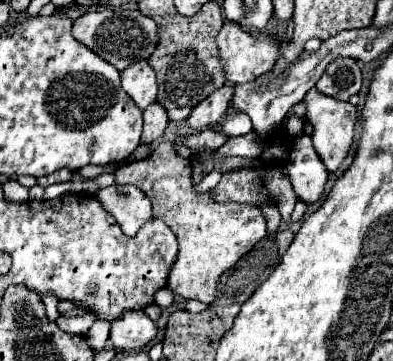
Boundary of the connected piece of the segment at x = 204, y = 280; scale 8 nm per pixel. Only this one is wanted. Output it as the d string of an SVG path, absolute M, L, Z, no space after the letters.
M169 141L155 145L141 161L121 165L115 177L119 185L131 183L139 187L153 203L153 217L165 221L173 229L179 241L179 255L169 271L167 287L185 299L197 299L207 305L213 303L217 297L217 279L233 269L235 263L267 235L265 217L257 207L217 203L207 193L197 193L191 181L191 161L179 157Z

